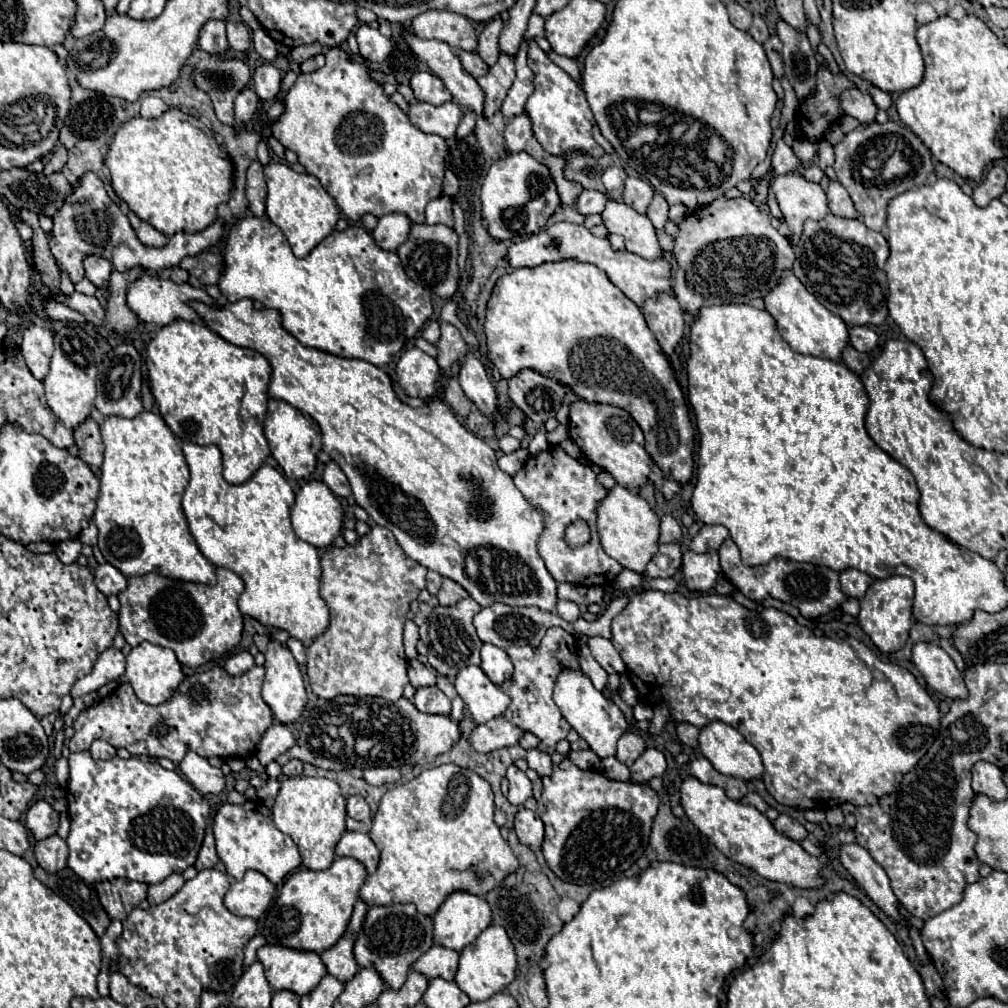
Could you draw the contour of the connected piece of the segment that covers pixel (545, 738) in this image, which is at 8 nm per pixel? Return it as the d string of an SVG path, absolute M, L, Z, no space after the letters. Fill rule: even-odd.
M552 627L544 635L542 643L538 647L508 647L506 653L514 663L514 675L504 681L500 687L502 691L512 699L510 707L504 711L504 717L520 727L522 731L534 733L540 743L536 749L552 755L556 751L556 743L560 739L566 739L568 731L572 729L568 721L562 717L560 709L552 701L552 691L556 677L560 675L562 669L580 669L578 665L578 647L576 647L576 637L566 633L562 627Z

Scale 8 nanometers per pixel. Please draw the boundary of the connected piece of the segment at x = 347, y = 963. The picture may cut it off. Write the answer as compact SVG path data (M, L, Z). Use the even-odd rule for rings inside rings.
M358 901L354 905L354 913L350 917L346 933L340 937L340 941L334 947L330 947L324 953L320 953L320 959L326 965L326 971L332 977L336 977L338 981L342 981L342 983L350 981L356 975L356 971L358 971L358 963L354 959L352 947L354 947L354 941L358 937L358 931L362 929L366 911L368 911L368 905L364 901Z

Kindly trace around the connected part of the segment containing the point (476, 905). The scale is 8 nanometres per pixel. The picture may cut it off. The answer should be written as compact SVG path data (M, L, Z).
M452 893L434 915L434 943L462 951L490 925L490 907L482 897Z

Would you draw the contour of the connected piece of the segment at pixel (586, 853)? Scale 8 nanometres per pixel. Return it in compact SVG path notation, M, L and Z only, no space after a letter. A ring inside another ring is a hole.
M566 757L560 765L554 765L552 775L542 777L542 783L542 811L538 811L538 817L542 819L546 829L542 853L556 877L574 885L604 885L620 877L644 853L650 837L650 827L660 805L658 793L652 791L648 785L612 781L600 771L582 771Z

